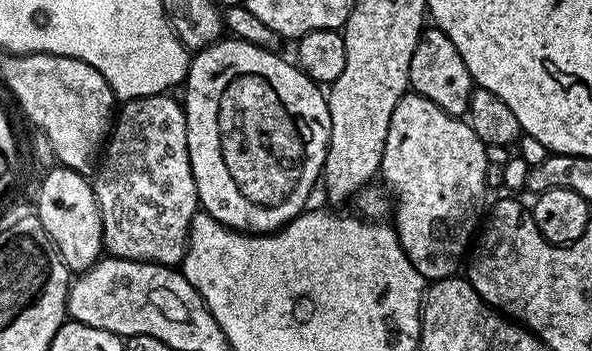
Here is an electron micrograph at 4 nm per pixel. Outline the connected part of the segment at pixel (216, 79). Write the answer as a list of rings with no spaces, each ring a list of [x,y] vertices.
[[[222,38],[211,46],[200,49],[190,59],[189,72],[185,76],[183,85],[183,107],[187,118],[187,150],[191,158],[191,174],[195,178],[197,203],[200,211],[207,213],[215,222],[225,228],[232,228],[234,232],[248,232],[250,234],[268,234],[276,232],[289,224],[295,217],[306,211],[309,195],[313,187],[318,187],[323,176],[325,155],[329,145],[329,131],[331,130],[331,114],[326,93],[315,83],[306,72],[301,71],[296,63],[284,60],[277,56],[276,51],[260,48],[258,44],[243,42],[236,38]]]

